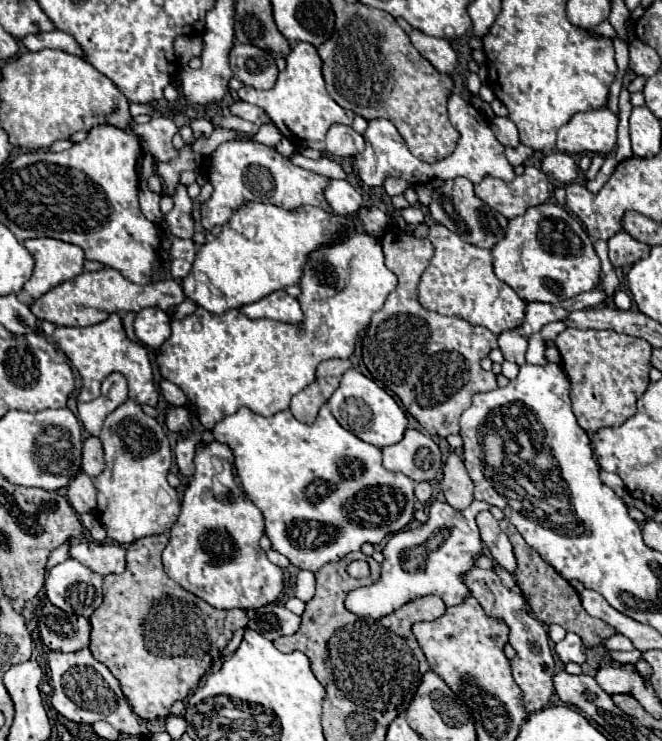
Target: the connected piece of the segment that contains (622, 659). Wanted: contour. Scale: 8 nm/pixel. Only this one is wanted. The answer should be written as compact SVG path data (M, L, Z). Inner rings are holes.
M634 649L634 651L610 651L610 655L618 663L638 663L642 657L642 653L638 649Z

